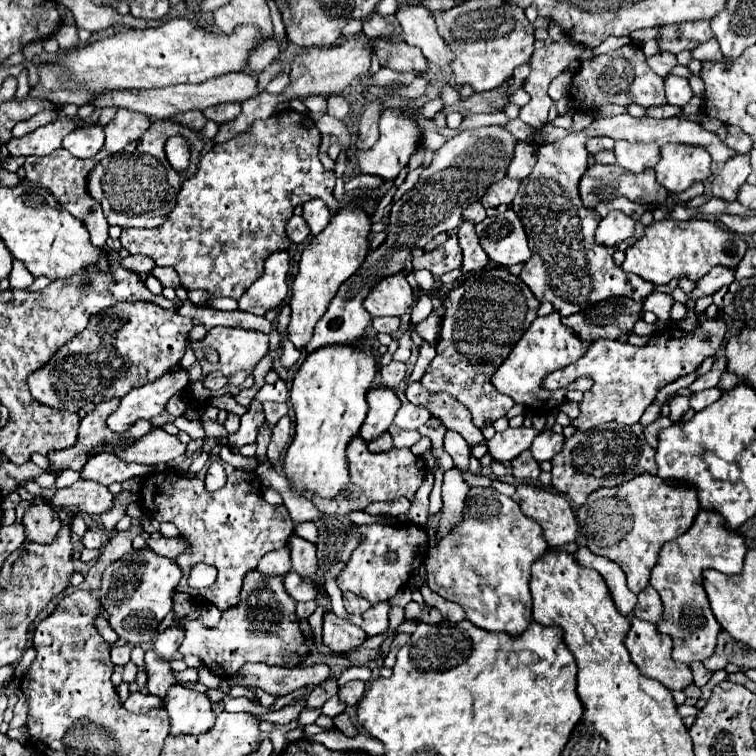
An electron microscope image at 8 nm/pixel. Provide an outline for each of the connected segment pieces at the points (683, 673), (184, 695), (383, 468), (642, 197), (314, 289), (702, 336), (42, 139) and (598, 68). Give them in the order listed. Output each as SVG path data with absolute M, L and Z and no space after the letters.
M631 617L631 629L625 637L625 647L631 655L631 661L641 669L643 675L653 677L657 681L661 681L667 689L679 689L683 691L689 683L691 683L691 669L689 665L683 663L675 663L671 659L671 651L673 651L673 641L669 635L663 635L657 631L657 627L653 623L647 623L639 617Z
M173 685L165 697L165 709L171 719L171 735L205 733L215 723L211 701L205 693Z
M359 435L355 439L351 439L351 443L347 445L346 458L349 463L347 489L353 493L353 497L337 495L335 499L323 499L312 496L311 501L325 515L345 515L355 509L363 511L373 501L391 501L401 495L405 495L407 499L413 499L415 491L419 489L419 485L423 483L423 479L427 475L425 463L419 457L415 457L409 449L391 449L385 453L371 453L367 449L367 443Z
M591 165L581 183L579 183L579 193L581 193L581 199L583 199L583 205L587 209L595 209L595 205L599 201L607 201L607 199L615 199L615 197L627 197L631 201L637 201L637 203L665 203L667 199L667 191L663 191L663 187L659 187L659 183L655 181L655 171L653 169L647 169L643 173L629 173L629 171L623 171L623 167L619 165Z
M349 205L349 207L341 207L337 215L329 221L329 225L319 235L315 235L315 239L311 239L309 245L305 247L299 261L299 273L291 289L291 323L287 327L287 339L297 349L303 349L311 341L311 331L315 323L323 317L323 311L327 311L327 303L331 303L331 295L335 295L341 283L349 279L349 275L355 273L357 267L363 263L369 251L369 241L367 241L369 231L371 231L369 215Z
M699 313L697 317L699 317L699 327L695 331L683 333L681 337L671 337L667 333L651 335L649 343L643 347L611 341L611 339L597 339L595 343L591 343L589 351L577 363L571 365L581 369L579 375L591 377L595 381L593 387L585 391L585 397L579 405L581 413L573 421L573 425L579 431L587 431L607 421L617 421L619 425L633 425L653 403L655 393L663 385L675 381L681 375L693 373L703 359L713 357L727 333L725 321L723 317L709 319L707 313Z
M63 113L57 117L57 121L49 123L49 125L43 125L39 129L35 129L33 133L27 133L25 137L19 137L19 139L11 139L7 143L7 149L13 157L19 157L19 155L49 155L53 153L55 149L61 147L61 133L63 137L67 133L71 133L75 127L79 127L83 121L79 121L77 117L71 119L71 117L65 117Z
M635 43L623 45L611 53L583 61L579 71L572 77L570 98L574 98L577 103L583 103L589 109L601 107L603 103L617 103L617 105L637 103L641 107L667 103L663 95L663 77L651 71L641 47Z

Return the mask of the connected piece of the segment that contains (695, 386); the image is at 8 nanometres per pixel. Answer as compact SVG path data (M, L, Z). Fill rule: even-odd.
M709 371L709 373L701 375L699 379L695 379L687 389L689 391L699 391L699 389L705 389L705 387L715 387L719 383L719 377L721 377L719 371Z

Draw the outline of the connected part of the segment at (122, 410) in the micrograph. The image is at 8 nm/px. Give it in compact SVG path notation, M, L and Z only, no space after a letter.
M183 367L167 371L163 377L155 379L155 383L147 383L147 387L139 387L129 391L115 413L109 415L107 425L113 431L129 429L137 419L153 419L163 413L169 399L183 391L189 385L189 373Z

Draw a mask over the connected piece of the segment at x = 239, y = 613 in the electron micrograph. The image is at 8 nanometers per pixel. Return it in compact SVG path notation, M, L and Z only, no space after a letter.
M257 569L245 575L241 601L223 611L217 627L207 629L199 621L185 623L185 641L179 647L181 655L195 655L203 665L219 675L235 677L245 663L265 663L283 667L283 651L299 651L303 655L303 633L295 617L295 601L283 587L283 577L267 577Z

